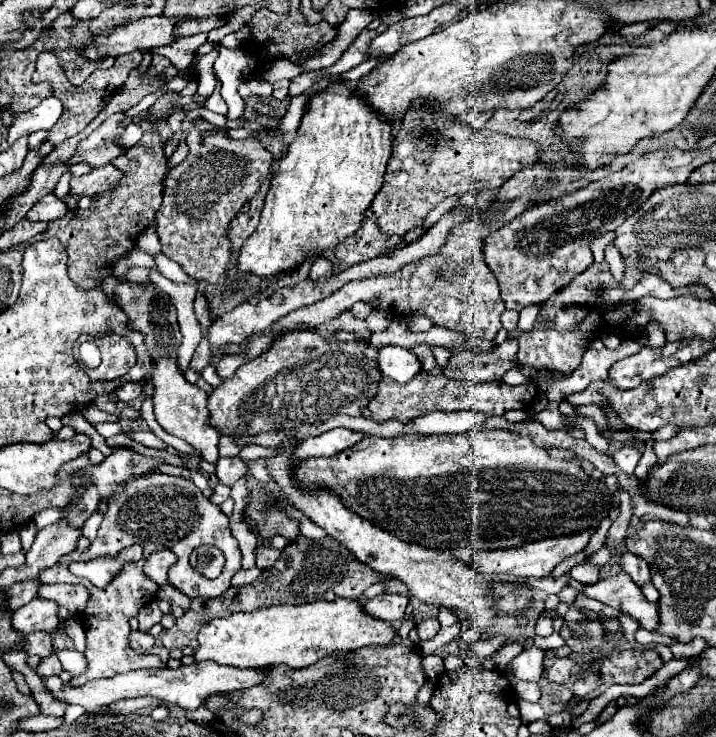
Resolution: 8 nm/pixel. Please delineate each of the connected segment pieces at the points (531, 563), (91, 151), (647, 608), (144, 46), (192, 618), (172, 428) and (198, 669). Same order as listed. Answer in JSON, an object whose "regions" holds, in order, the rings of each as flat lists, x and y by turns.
{"regions":[[[594,530,590,532,580,532,580,534,570,534,570,536,556,536,556,538,546,538,546,540,538,540,538,542,530,542,518,548,506,548,506,550,484,550,484,552,474,552,470,566,480,572,482,576,486,574,516,574,516,576,528,576,528,578,546,578,552,574,552,570,568,556,580,552,586,548,590,536,594,534]],[[118,112,118,114,110,116,102,126,98,126,96,132,90,134,90,138,86,138,78,144,78,150,68,160,68,166,86,162,92,168,96,168,96,166,104,166,104,164,112,162,114,158,118,158,120,154,124,154,126,152,124,146,120,146,116,142,126,130,124,118,126,118,126,112]],[[626,572,600,580,594,585,585,586,574,579,571,579,568,585,588,598,600,600,606,606,614,606,614,608,620,606,622,612,628,612,646,630,656,628,656,604,648,602,642,596,640,588]],[[154,16,144,20,134,20,124,24,100,38,96,38,90,46,84,48,84,56,90,60,98,60,104,56,118,56,128,54,134,50,150,50,158,46,168,46,176,42,174,28,190,18,168,18,168,16]],[[302,536,296,544,288,544,282,550,280,560,272,568,262,570,256,582,242,588,228,588,228,592,224,592,224,596,218,596,216,600,192,600,190,610,162,634,162,644,166,648,196,648,196,632,212,618,228,616,234,612,254,612,262,606,274,604,306,604,316,600,358,598,370,584,376,584,382,578,386,576,354,560,354,556,336,540,328,536,324,540,310,540]],[[122,280,116,286,116,298,118,298,118,306,128,316,128,328,134,332,140,332,144,336,144,344,150,352,150,358,154,364,150,380,154,384,154,414,156,414,158,424,168,434,174,434,174,436,186,440,196,450,200,450,204,460,216,462,220,434,216,432,216,428,208,426,206,392,198,384,188,382,178,366,178,348,182,344,182,334,178,330,176,308,174,308,170,296,152,282,134,284,134,282]],[[206,660,206,662,196,662,190,666,180,666,176,670,172,670,172,668,132,670,128,674,114,676,112,680,88,682,80,688,74,688,72,684,62,684,62,680,58,676,46,678,46,684,52,692,56,692,58,700,64,700,70,704,80,704,80,706,84,706,86,712,92,712,98,706,110,704,120,698,136,698,136,696,154,696,162,702,174,704,186,712,194,712,200,706,200,702,204,702,204,698,210,696,212,692,234,692,240,688,250,688,250,686,262,684,268,674,270,672,266,672,266,668,234,668,234,666,222,666,212,660]]]}

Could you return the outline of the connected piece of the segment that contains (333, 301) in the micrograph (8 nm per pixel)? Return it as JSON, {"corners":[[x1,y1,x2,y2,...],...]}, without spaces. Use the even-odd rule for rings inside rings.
{"corners":[[474,218,462,226,456,226,450,232,448,242,444,244,440,254,428,256,424,260,416,260,416,262,404,266,400,272,394,272,388,276,372,276,372,278,348,282,332,296,328,296,316,304,298,308,296,312,284,316,284,320,278,320,274,324,274,328,268,328,260,334,254,332,248,338,248,352,224,356,216,364,218,376,220,378,232,376,232,372,236,372,236,368,240,364,244,364,244,360,248,360,248,356,258,356,260,352,264,352,264,348,268,348,268,340,272,340,272,336,276,336,276,332,288,332,288,328,300,328,300,326,314,328,314,326,326,324,328,320,332,320,336,314,350,308,358,300,380,298,382,300,380,308,396,310,402,314,424,314,430,320,434,320,434,324,446,326,456,332,468,332,476,338,492,340,496,336,496,332,502,328,500,314,504,312,504,304,500,298,498,282,496,282,494,274,490,272,490,268,486,266,484,254,482,254,482,240,486,238,488,228,492,228,492,224,482,226,480,220]]}

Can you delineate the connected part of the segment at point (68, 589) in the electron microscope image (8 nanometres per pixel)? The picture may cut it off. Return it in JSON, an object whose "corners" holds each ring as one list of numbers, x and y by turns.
{"corners":[[42,584,40,598,52,598,56,600,60,606,64,606,70,614,80,616,86,610,88,604,88,590,82,584]]}

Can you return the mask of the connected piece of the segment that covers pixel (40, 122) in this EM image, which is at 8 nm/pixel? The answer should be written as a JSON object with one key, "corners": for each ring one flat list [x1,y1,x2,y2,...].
{"corners":[[53,96,45,98,34,109,13,114,12,124,8,128,7,141,12,145,20,136,28,136,38,130,50,130,62,114,62,102]]}

